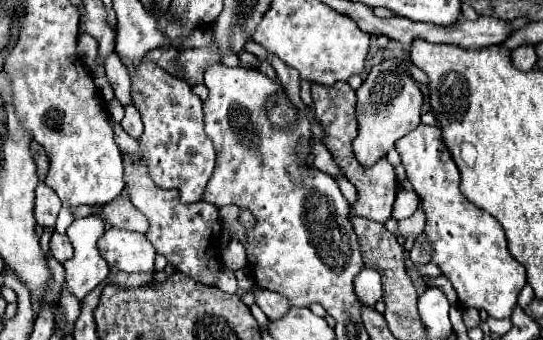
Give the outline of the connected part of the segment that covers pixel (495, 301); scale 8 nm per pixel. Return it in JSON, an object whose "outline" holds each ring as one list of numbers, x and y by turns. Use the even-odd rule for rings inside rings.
{"outline":[[418,125,396,143,406,167,408,181,422,199,426,211,426,233,434,245,432,261,442,269,458,293,462,309,486,309,490,317,510,317,522,287,526,285,524,267,510,255,502,225,478,209,460,193,460,171,442,141,438,125]]}

